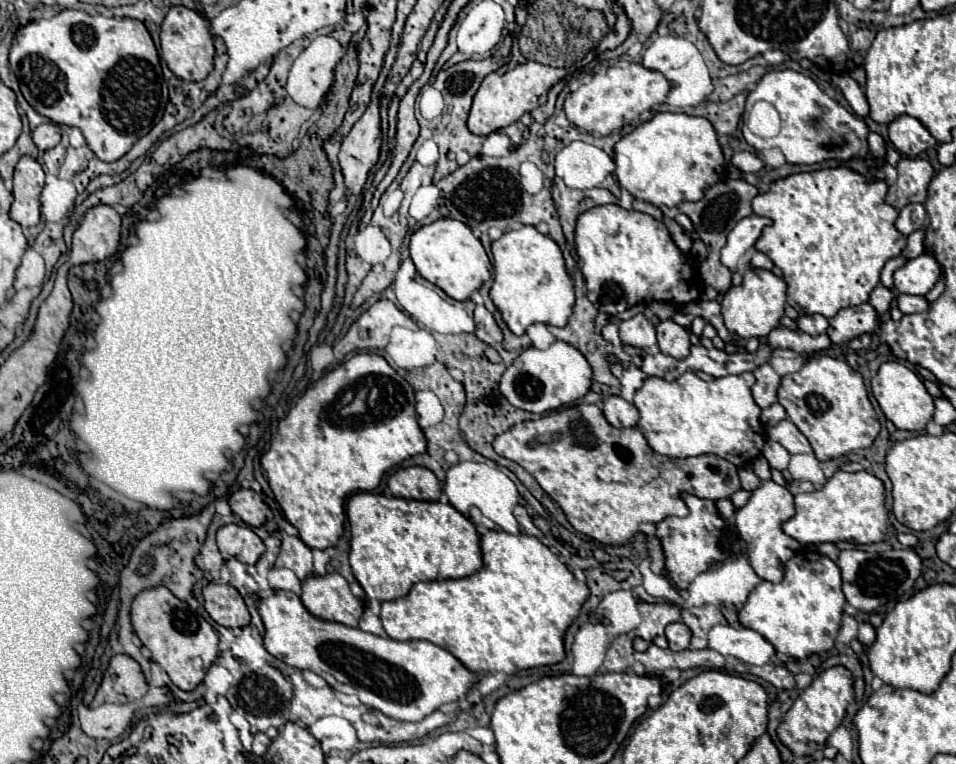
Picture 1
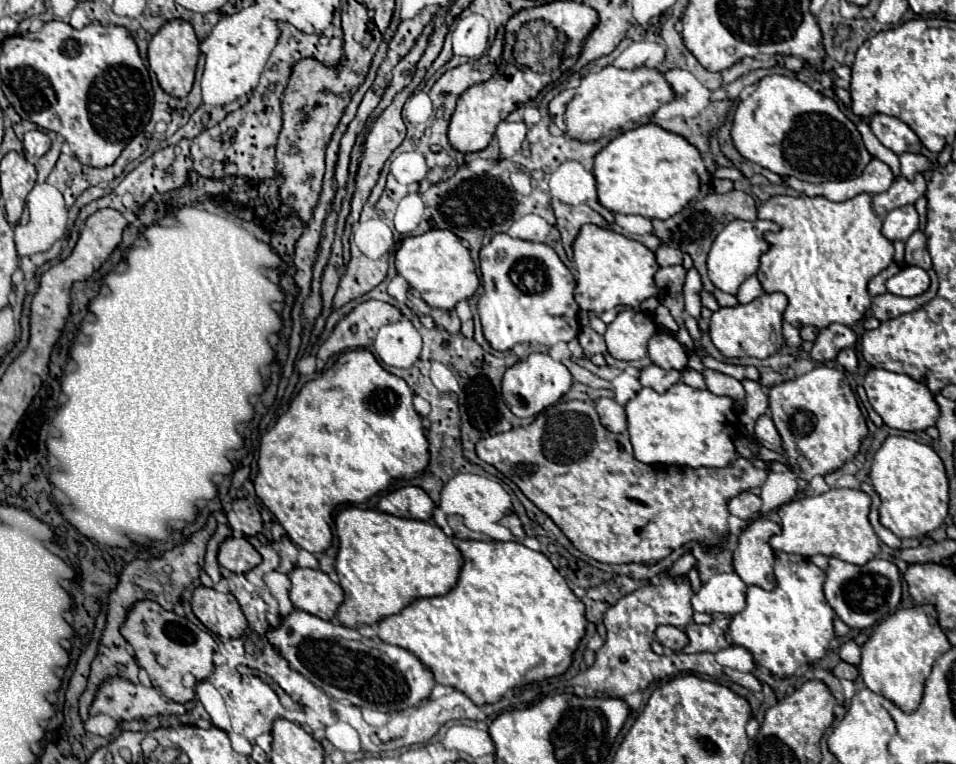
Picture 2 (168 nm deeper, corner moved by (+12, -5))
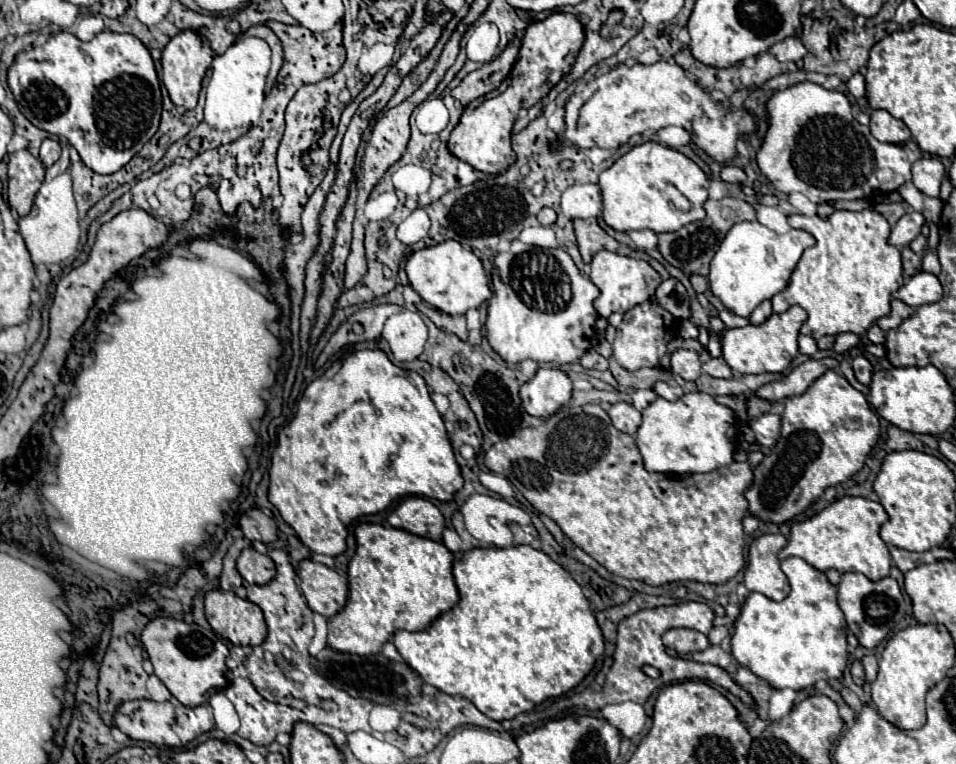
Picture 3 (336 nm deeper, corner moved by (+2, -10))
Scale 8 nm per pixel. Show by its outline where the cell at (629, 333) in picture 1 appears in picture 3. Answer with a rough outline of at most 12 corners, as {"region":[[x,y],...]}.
{"region":[[656,301],[624,313],[612,343],[628,371],[658,367],[674,317]]}

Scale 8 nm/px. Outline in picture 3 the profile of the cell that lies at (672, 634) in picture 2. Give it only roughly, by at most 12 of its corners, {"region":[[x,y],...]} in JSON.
{"region":[[670,629],[664,645],[680,655],[704,651],[710,641],[694,629]]}

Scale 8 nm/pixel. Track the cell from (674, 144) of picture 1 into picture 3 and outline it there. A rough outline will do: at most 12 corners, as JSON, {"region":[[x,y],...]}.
{"region":[[656,141],[600,173],[616,231],[678,231],[704,217],[710,181]]}

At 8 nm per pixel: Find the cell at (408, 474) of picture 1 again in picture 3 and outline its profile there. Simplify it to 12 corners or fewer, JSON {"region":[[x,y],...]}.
{"region":[[426,497],[404,499],[388,523],[434,541],[444,517]]}

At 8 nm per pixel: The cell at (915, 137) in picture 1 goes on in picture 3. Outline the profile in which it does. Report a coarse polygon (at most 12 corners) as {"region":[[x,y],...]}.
{"region":[[888,111],[870,113],[870,131],[878,141],[904,145],[910,129]]}

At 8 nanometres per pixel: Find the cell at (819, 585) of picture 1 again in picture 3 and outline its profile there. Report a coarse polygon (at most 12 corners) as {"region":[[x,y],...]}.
{"region":[[784,559],[782,601],[746,597],[732,655],[774,689],[838,679],[838,587]]}

